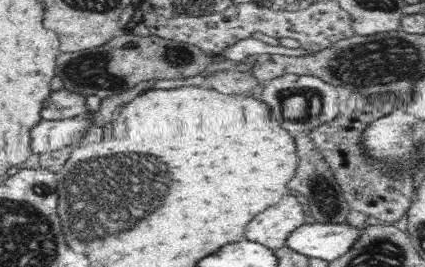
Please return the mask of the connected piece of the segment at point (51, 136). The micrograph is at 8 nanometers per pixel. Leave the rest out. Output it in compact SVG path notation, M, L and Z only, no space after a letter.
M91 95L91 97L86 97L84 102L85 111L81 115L59 120L41 120L39 125L33 128L33 152L40 156L42 153L49 153L49 151L69 149L69 147L75 149L77 145L82 145L85 137L89 135L89 131L93 129L93 125L97 123L103 100L97 95Z

